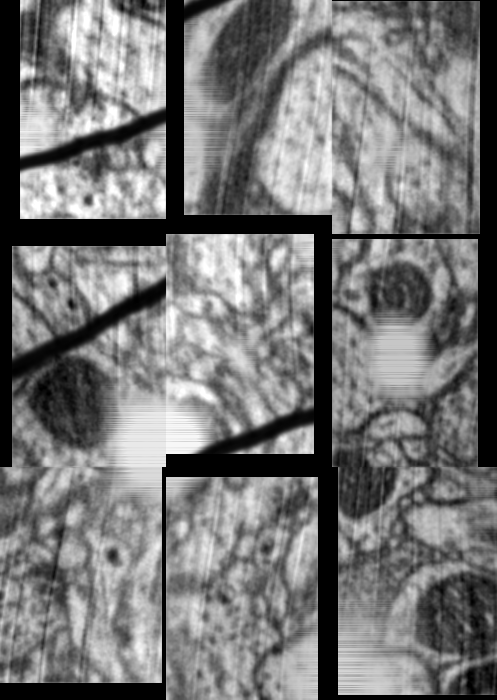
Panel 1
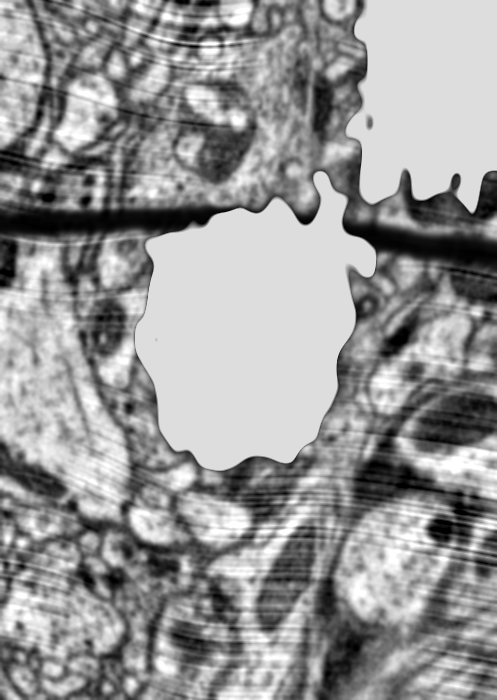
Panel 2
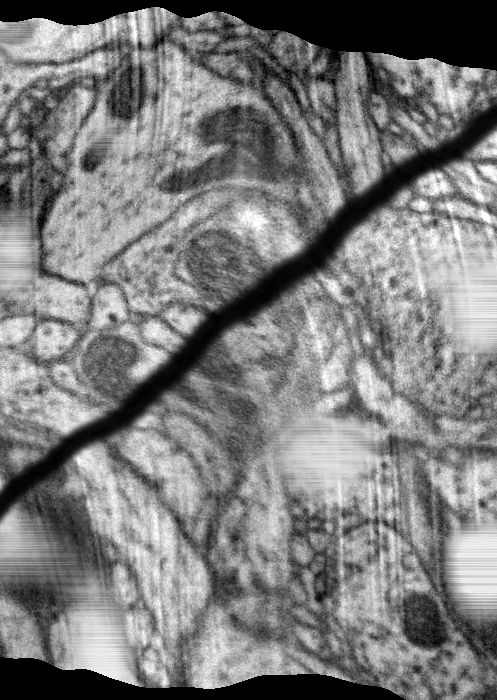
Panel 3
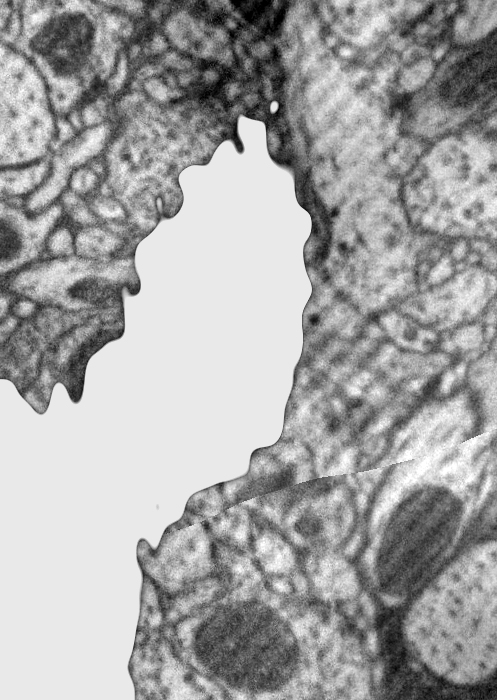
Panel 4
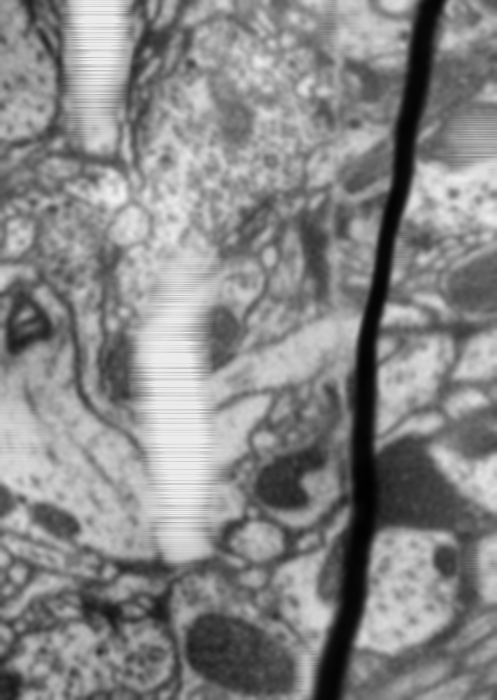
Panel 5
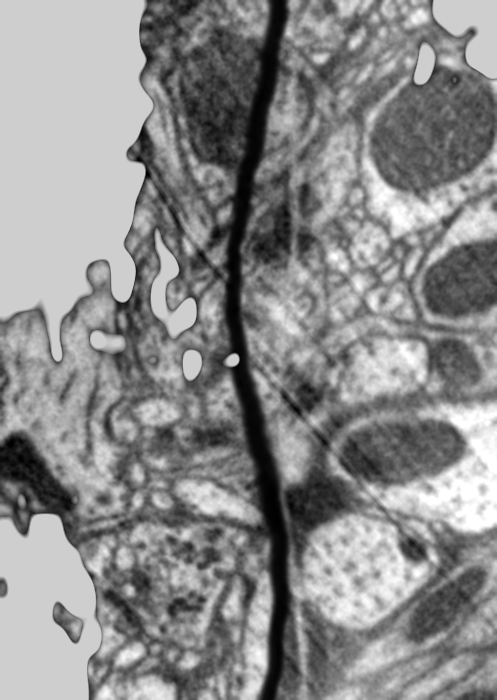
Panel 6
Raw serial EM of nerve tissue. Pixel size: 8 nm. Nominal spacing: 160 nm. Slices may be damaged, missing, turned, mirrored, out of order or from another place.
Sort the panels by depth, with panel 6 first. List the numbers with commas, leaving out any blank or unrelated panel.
6, 2, 5, 3, 4, 1

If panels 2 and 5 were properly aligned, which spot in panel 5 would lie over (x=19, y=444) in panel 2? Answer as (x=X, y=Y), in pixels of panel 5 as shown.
(x=22, y=474)

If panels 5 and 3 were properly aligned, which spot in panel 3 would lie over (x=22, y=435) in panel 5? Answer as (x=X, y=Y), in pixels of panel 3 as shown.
(x=189, y=129)

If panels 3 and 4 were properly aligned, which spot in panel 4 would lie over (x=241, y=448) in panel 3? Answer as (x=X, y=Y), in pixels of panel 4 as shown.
(x=355, y=346)

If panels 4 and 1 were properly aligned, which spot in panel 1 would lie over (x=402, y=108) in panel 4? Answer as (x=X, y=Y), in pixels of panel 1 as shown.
(x=246, y=590)

